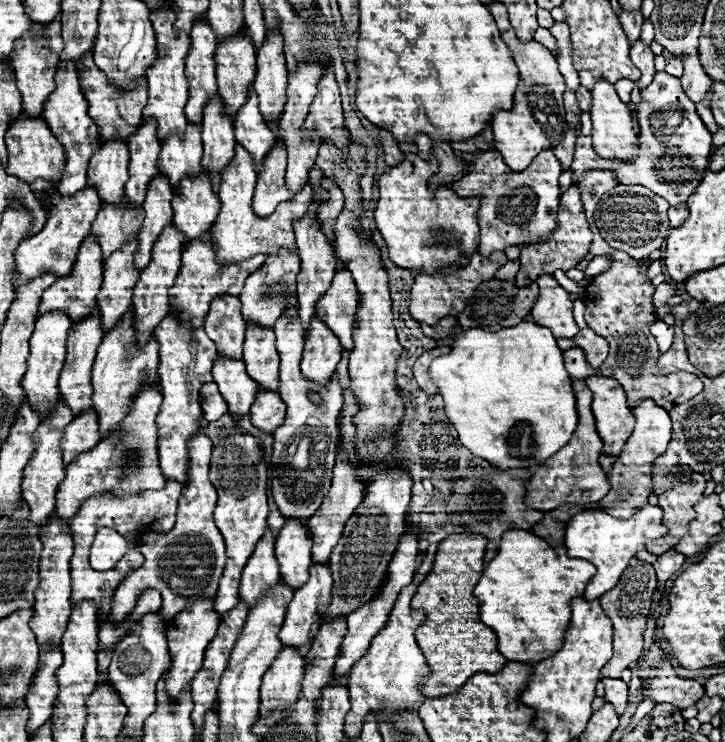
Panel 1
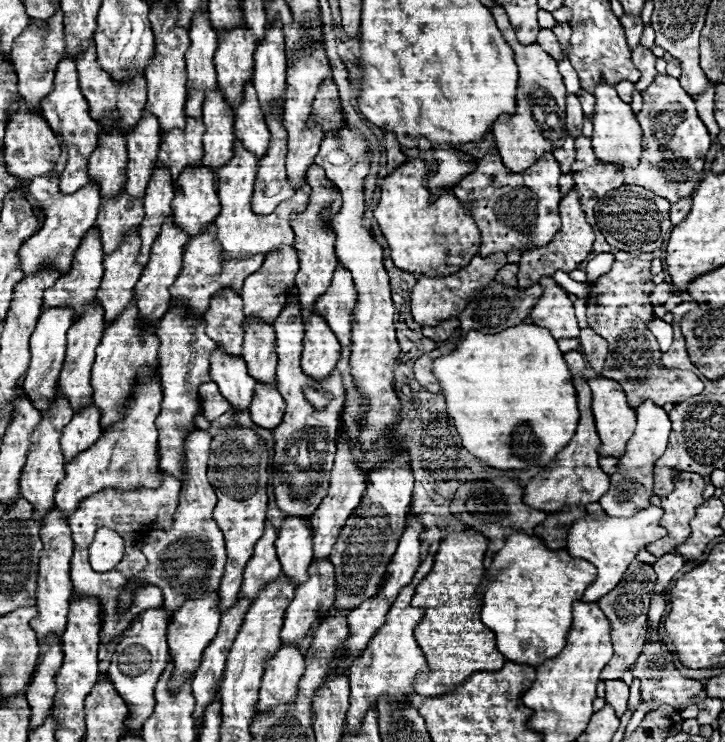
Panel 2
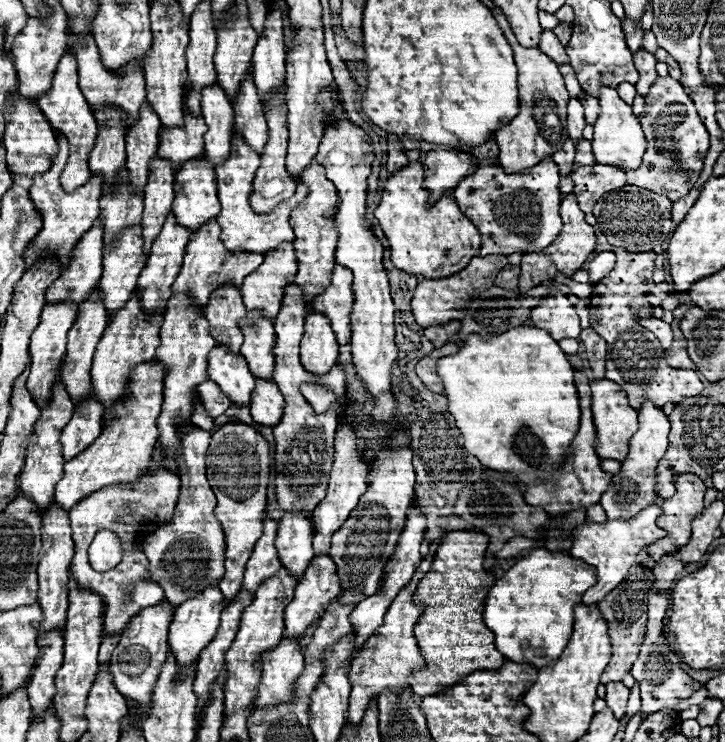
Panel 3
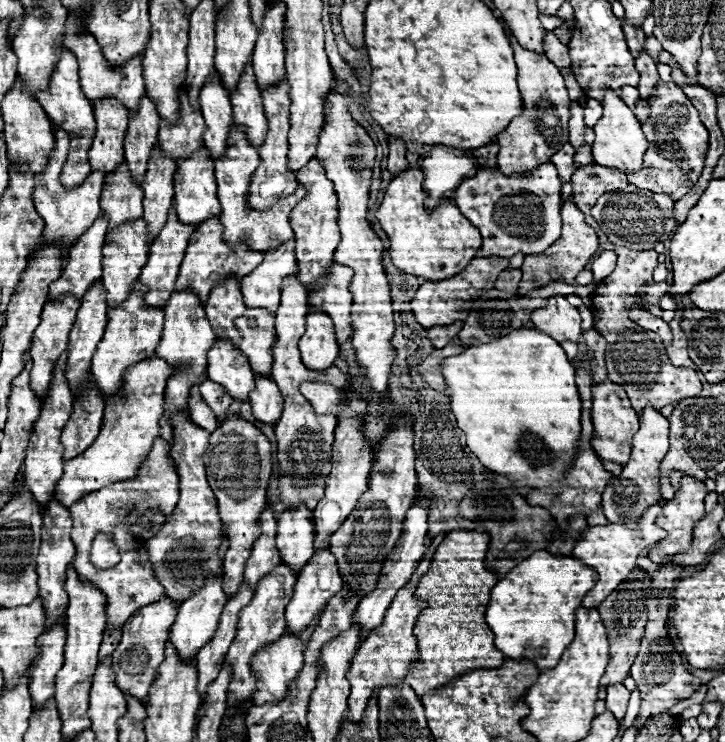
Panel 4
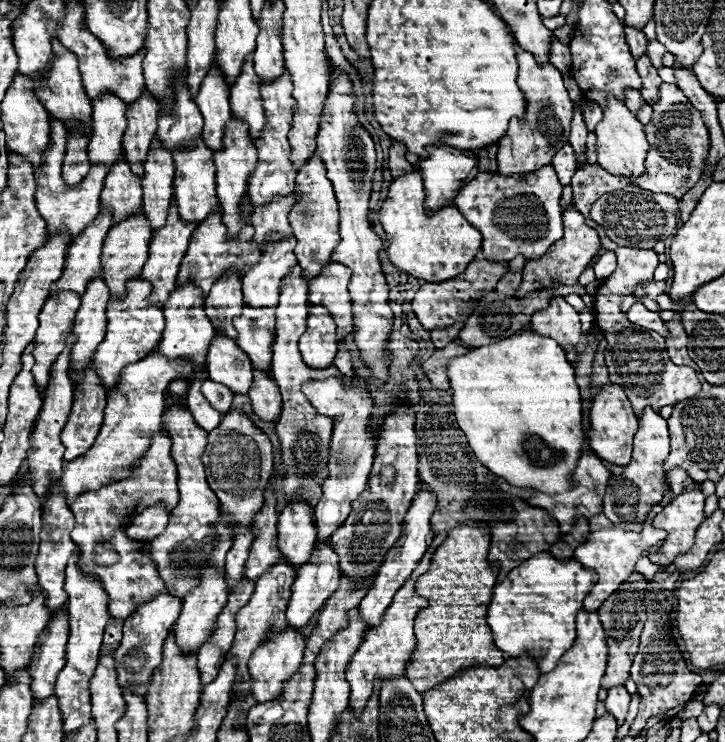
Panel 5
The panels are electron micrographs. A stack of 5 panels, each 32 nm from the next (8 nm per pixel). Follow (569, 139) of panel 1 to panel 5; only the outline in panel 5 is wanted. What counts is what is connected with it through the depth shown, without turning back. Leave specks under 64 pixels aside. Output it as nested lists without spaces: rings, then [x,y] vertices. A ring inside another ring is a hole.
[[[570,144],[562,146],[562,148],[556,152],[556,156],[552,158],[552,166],[554,166],[556,172],[558,172],[560,182],[562,182],[562,184],[570,184],[570,178],[574,176],[576,168],[578,168],[578,166],[576,166],[576,158],[574,158],[574,150],[572,150]]]

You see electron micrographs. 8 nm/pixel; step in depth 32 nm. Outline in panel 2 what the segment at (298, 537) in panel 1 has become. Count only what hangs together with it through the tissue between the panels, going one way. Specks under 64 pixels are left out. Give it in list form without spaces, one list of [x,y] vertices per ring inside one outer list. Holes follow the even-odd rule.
[[[284,518],[276,538],[276,554],[282,572],[294,586],[308,580],[308,566],[312,564],[312,532],[308,532],[308,520]]]

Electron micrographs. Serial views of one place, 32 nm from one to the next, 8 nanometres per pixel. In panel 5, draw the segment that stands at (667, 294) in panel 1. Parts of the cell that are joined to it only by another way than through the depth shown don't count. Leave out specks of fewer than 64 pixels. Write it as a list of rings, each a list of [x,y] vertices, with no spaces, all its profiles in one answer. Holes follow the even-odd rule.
[[[650,281],[650,282],[643,282],[639,284],[636,288],[636,292],[634,292],[634,296],[638,299],[647,296],[652,300],[656,301],[658,295],[665,292],[667,287],[666,281]]]

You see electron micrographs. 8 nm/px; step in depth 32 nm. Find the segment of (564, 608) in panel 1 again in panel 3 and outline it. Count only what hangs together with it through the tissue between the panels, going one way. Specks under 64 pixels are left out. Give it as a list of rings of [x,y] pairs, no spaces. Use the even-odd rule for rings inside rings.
[[[524,536],[510,538],[498,552],[496,562],[512,562],[512,566],[488,588],[484,622],[496,634],[496,648],[508,660],[542,668],[566,648],[572,634],[574,606],[582,600],[588,586],[596,582],[596,568],[566,552],[536,548],[536,540]]]

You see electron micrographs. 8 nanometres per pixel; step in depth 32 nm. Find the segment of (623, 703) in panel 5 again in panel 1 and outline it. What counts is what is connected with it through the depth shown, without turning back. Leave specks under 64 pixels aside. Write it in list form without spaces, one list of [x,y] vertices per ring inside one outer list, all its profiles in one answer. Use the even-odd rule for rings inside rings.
[[[602,678],[604,688],[606,688],[606,696],[604,700],[614,704],[616,712],[622,714],[626,708],[626,700],[628,700],[628,684],[620,678]]]

